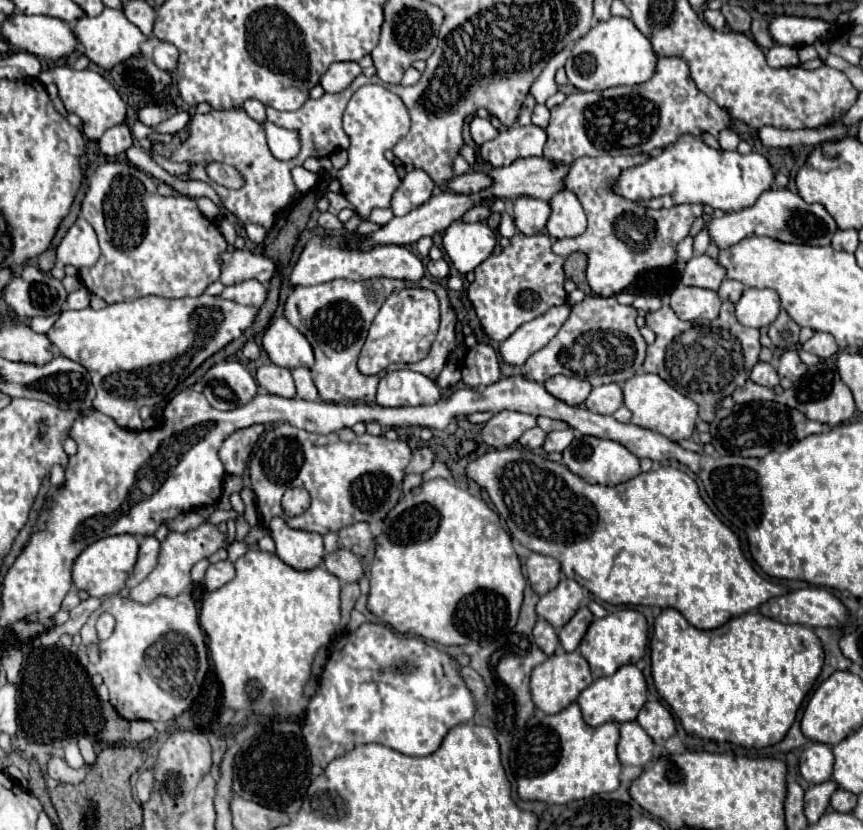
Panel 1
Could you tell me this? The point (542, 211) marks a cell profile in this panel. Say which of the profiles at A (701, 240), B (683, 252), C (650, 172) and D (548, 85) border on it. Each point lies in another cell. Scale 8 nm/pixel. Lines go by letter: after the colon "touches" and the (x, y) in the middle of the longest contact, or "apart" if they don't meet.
A: apart
B: apart
C: apart
D: apart

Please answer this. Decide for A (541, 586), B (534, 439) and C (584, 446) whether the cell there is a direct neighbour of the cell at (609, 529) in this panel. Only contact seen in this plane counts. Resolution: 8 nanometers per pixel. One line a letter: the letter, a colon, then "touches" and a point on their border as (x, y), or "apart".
A: touches (551, 557)
B: touches (529, 449)
C: touches (597, 483)

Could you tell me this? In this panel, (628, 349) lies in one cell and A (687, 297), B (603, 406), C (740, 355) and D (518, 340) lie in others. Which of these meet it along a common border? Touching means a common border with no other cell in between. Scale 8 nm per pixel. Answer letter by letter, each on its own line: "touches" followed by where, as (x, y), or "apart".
A: apart
B: touches (607, 383)
C: touches (644, 358)
D: touches (550, 339)

